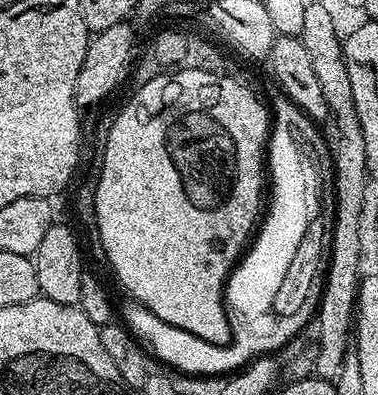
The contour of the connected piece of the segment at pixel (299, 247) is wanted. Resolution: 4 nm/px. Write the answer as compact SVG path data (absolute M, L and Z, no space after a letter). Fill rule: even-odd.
M276 93L273 97L272 103L270 102L270 111L274 116L274 122L270 127L270 142L266 147L266 167L270 175L270 199L272 195L272 204L267 204L266 214L263 216L262 222L259 224L258 230L255 232L254 238L251 240L250 246L247 248L246 254L237 262L233 272L228 276L228 282L226 284L226 310L228 313L228 323L232 327L232 342L223 343L222 345L214 345L210 341L202 341L202 337L194 337L194 333L186 333L186 329L178 329L174 325L170 325L166 321L162 321L150 308L146 305L142 305L136 299L128 297L125 298L125 303L119 304L118 311L124 314L122 318L123 326L127 327L137 339L140 340L141 344L153 356L156 355L164 363L169 363L173 367L171 370L185 371L188 375L220 375L219 377L227 376L229 373L235 373L245 365L252 362L254 357L263 356L265 353L272 353L275 347L283 345L287 339L292 339L304 326L309 326L310 320L313 318L314 312L317 310L320 293L324 289L324 277L328 274L328 261L332 253L332 223L330 222L330 196L333 194L332 189L332 161L330 158L330 147L324 139L320 136L320 131L315 122L309 119L303 111L298 110L289 99L283 95L283 93Z

